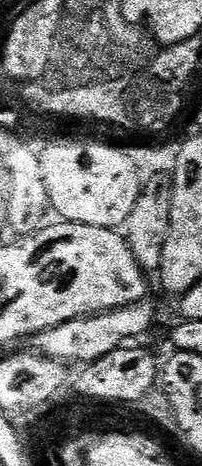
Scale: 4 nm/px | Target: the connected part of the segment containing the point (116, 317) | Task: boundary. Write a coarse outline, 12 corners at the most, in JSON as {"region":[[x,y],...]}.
{"region":[[152,302],[32,336],[36,354],[88,365],[153,327]]}

